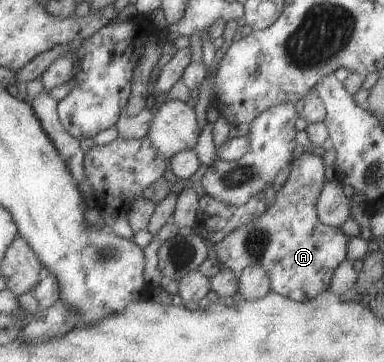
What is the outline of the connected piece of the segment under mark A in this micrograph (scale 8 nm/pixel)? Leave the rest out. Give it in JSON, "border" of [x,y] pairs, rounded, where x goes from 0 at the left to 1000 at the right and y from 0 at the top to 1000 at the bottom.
{"border":[[[789,406],[784,428],[763,439],[755,459],[740,511],[714,533],[711,564],[646,619],[607,635],[570,671],[549,677],[547,696],[578,738],[596,740],[612,760],[635,738],[674,729],[698,760],[708,807],[771,834],[792,834],[854,798],[867,746],[901,715],[898,691],[909,657],[880,627],[841,622],[826,605],[823,550],[849,503],[849,459],[836,431],[807,423]]]}

